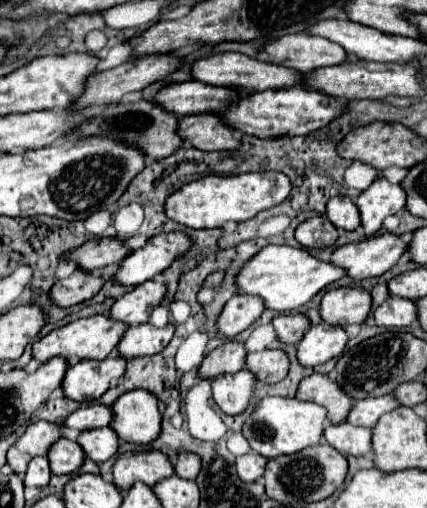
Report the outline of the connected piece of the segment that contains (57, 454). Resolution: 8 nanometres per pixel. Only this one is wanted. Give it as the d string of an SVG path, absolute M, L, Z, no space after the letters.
M60 439L48 449L48 461L50 461L50 471L54 475L72 475L76 473L82 463L84 463L84 451L76 441L70 439Z

